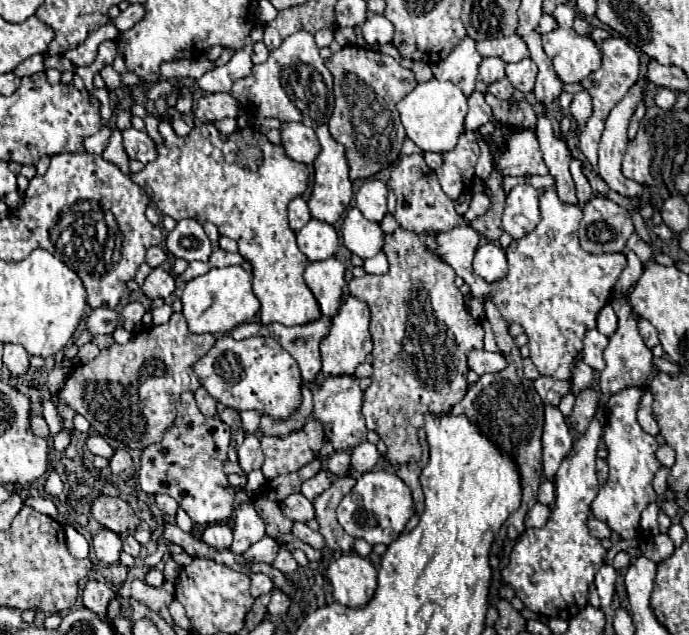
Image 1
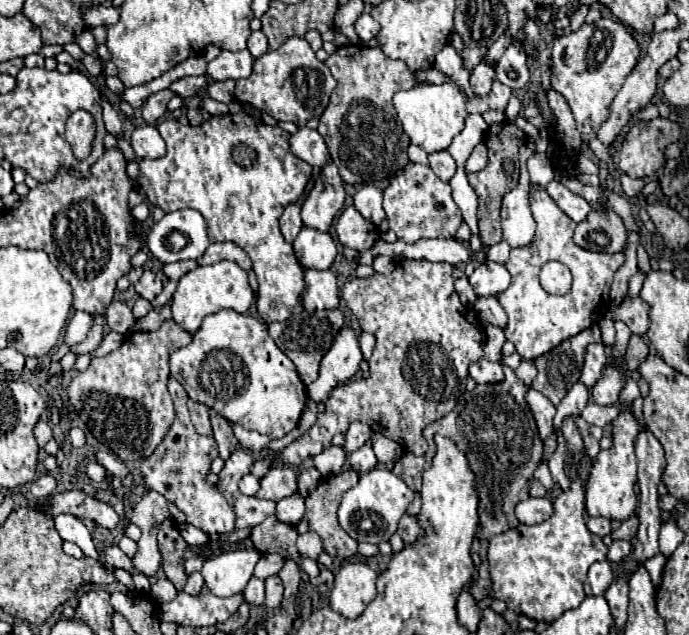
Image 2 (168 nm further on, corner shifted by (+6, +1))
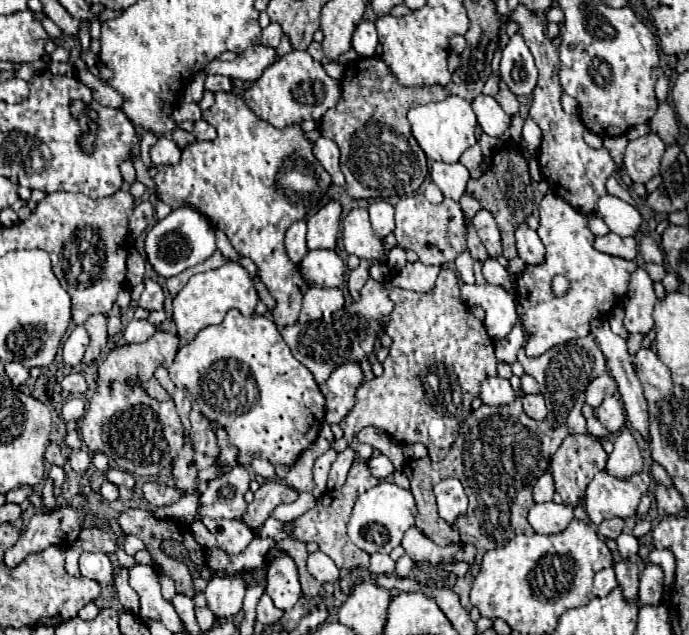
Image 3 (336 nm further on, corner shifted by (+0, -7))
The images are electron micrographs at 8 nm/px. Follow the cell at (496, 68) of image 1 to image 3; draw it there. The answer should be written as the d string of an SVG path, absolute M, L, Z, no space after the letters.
M479 94L473 100L473 112L477 114L477 122L483 128L483 132L495 138L503 136L511 124L511 116L507 116L497 104L497 100L487 94Z

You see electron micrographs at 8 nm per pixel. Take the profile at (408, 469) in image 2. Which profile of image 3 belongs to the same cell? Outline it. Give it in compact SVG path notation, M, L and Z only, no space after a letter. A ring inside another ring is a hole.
M521 390L517 392L517 398L513 404L507 406L487 406L481 404L481 408L473 410L467 420L463 422L465 432L459 432L457 440L453 442L447 458L439 464L435 464L429 456L418 460L409 460L403 466L403 472L407 474L411 482L411 492L415 496L419 514L415 518L415 526L437 546L449 546L453 542L473 544L477 548L477 558L471 566L471 570L465 574L465 578L459 578L453 586L453 590L459 594L461 604L471 610L473 604L469 602L469 590L473 586L475 576L481 570L483 552L499 548L507 544L515 534L533 534L531 526L527 524L527 512L535 504L531 488L535 480L543 474L543 470L549 468L551 454L557 452L559 444L567 434L583 430L583 434L589 434L585 428L585 418L579 414L577 404L571 402L571 418L567 416L567 432L541 432L539 422L531 420L523 408L521 408ZM433 470L439 474L439 478L457 476L463 482L463 488L469 496L469 512L463 516L463 520L457 520L453 526L447 526L437 514L435 498L433 498Z

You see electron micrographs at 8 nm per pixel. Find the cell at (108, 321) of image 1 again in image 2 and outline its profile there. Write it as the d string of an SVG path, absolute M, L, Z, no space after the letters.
M75 312L73 318L69 320L67 328L65 328L65 344L67 346L73 346L73 344L79 344L85 340L87 332L91 328L91 314L87 312Z

